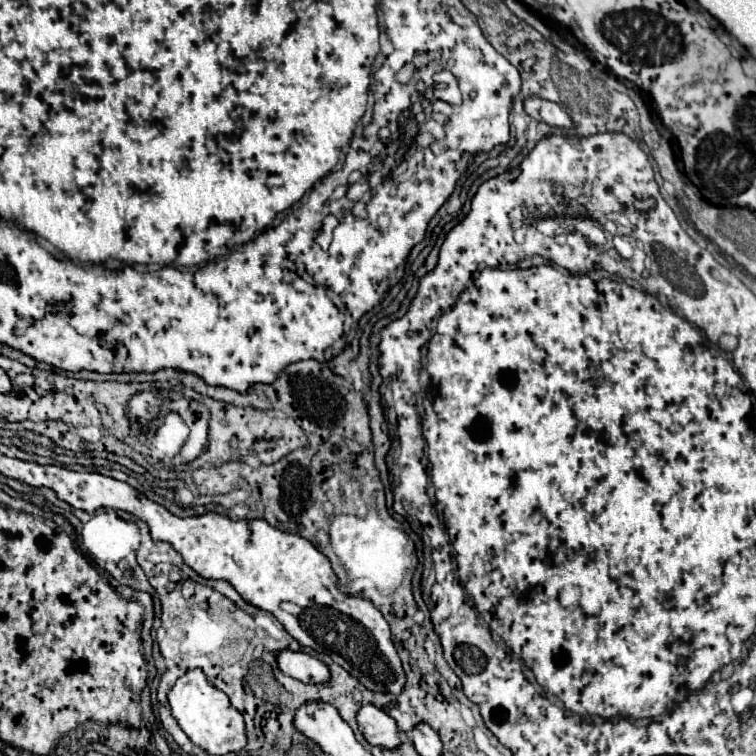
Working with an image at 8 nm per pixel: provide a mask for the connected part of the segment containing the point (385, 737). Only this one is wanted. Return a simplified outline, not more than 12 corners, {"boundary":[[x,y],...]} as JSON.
{"boundary":[[363,705],[357,723],[369,745],[397,749],[397,723],[375,705]]}

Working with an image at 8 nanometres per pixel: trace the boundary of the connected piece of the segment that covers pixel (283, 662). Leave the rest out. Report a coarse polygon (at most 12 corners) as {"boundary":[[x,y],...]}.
{"boundary":[[283,651],[277,663],[303,683],[329,683],[329,667],[307,653]]}

